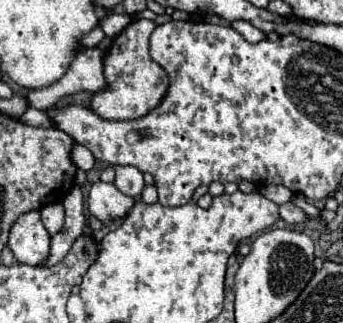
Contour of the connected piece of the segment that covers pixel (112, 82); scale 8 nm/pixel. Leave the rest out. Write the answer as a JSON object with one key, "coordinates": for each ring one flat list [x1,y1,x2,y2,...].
{"coordinates":[[137,19,117,35,103,59,103,75,107,87,91,97,91,111,107,121,139,119,155,109,165,95,167,77,165,71,149,57,149,35,155,29,153,21]]}

